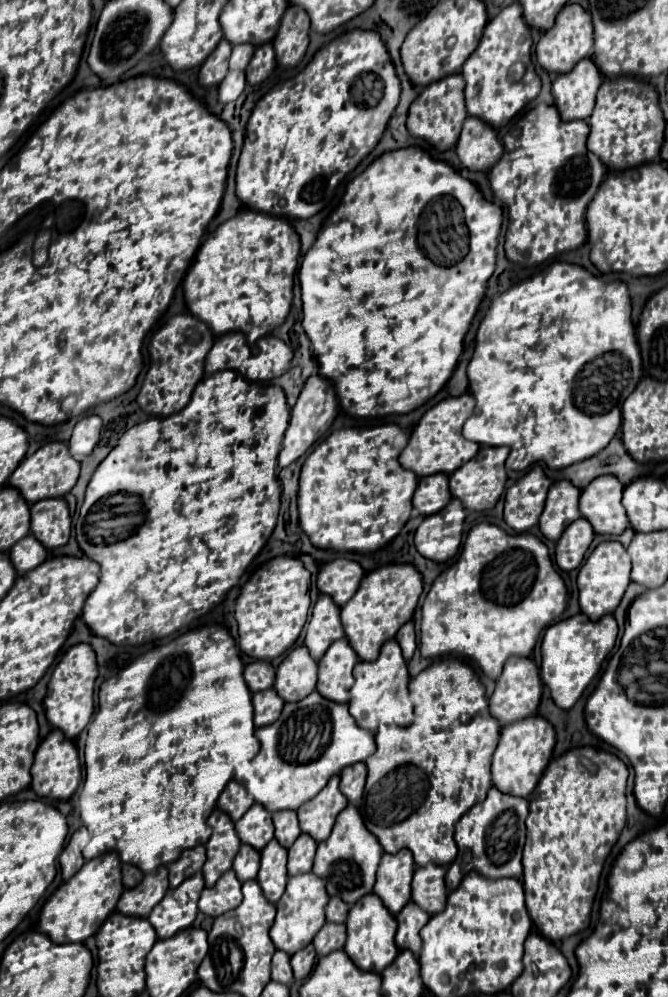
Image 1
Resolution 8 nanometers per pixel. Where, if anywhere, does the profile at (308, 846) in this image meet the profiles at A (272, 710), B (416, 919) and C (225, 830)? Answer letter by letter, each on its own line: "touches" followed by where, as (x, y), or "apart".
A: apart
B: apart
C: apart

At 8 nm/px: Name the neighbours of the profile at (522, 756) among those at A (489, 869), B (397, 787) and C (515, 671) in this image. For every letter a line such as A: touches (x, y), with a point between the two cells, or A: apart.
A: touches (508, 793)
B: touches (492, 755)
C: touches (518, 719)

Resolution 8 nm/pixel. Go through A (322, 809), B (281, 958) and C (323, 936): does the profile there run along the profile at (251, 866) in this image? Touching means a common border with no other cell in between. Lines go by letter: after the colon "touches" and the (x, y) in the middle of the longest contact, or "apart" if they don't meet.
A: apart
B: apart
C: apart

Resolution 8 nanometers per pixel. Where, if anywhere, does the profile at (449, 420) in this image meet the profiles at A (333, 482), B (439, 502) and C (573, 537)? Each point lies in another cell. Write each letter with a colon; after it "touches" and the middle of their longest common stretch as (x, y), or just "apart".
A: touches (401, 464)
B: touches (434, 473)
C: apart

